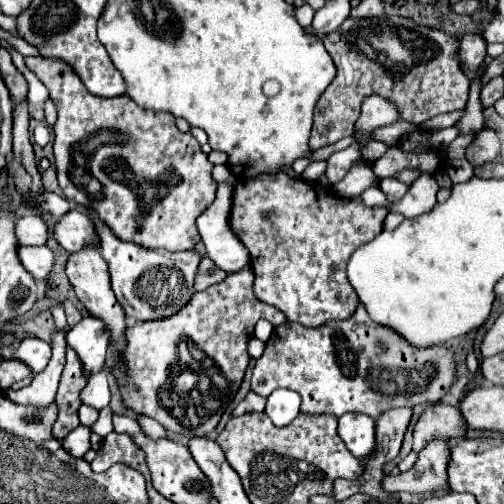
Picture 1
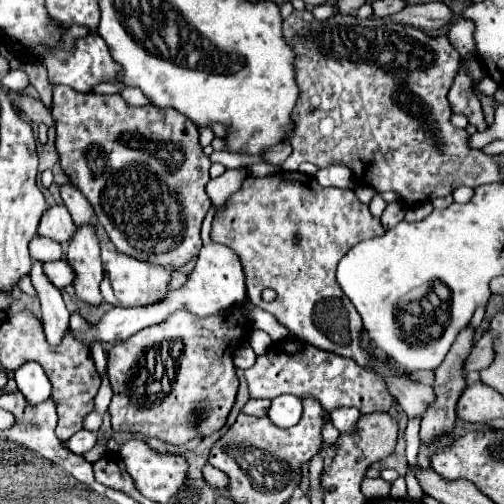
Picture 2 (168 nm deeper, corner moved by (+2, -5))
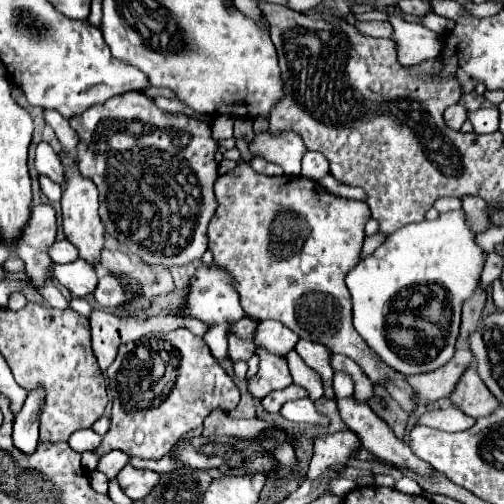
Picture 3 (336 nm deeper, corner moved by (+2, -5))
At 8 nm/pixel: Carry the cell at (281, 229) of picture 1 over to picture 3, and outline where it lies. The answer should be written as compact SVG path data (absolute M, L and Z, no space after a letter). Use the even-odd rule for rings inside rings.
M238 163L230 173L226 175L220 175L216 185L214 185L214 191L216 191L216 199L218 199L218 209L210 221L210 227L208 227L208 249L212 251L214 255L214 265L218 265L220 269L228 271L232 275L232 285L234 289L238 291L240 295L240 305L244 309L244 313L248 317L254 317L258 321L264 321L264 319L276 319L280 323L284 323L288 329L292 329L294 333L298 333L302 339L310 339L310 341L316 341L316 343L322 343L326 345L332 353L340 353L340 355L346 355L350 359L354 359L362 371L372 379L372 383L382 383L384 377L390 377L394 381L394 385L398 387L406 387L406 379L402 375L398 375L396 371L390 371L390 367L386 367L386 363L382 363L382 359L378 359L378 355L374 355L374 351L370 351L370 347L366 345L366 341L358 335L358 331L354 331L354 325L352 325L352 307L350 307L350 293L348 293L348 287L344 283L344 277L346 273L358 263L360 259L360 249L362 249L362 243L364 243L364 225L368 223L370 219L370 211L366 211L366 205L360 203L360 201L350 201L350 199L342 199L342 197L336 197L328 191L324 191L316 181L312 179L306 179L306 177L268 177L268 175L260 175L256 173L250 165L246 163Z

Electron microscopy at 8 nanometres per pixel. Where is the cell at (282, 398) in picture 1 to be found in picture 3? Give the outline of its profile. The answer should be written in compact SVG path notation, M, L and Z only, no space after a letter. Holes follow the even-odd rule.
M310 399L290 401L282 407L280 413L294 423L310 423L310 425L322 425L324 423L324 415L320 411L316 411L316 407Z

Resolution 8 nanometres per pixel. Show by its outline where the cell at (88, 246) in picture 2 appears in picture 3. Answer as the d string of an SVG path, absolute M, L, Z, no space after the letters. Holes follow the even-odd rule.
M66 155L60 159L64 165L64 193L62 193L62 217L64 217L64 233L70 243L76 245L80 251L80 257L86 259L88 263L96 265L98 263L98 251L104 247L104 225L98 217L98 189L92 179L80 175L76 157Z

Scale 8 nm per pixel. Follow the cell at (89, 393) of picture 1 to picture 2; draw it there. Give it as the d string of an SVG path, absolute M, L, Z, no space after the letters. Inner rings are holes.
M94 343L94 345L90 347L90 351L92 351L94 363L96 363L96 371L98 371L98 375L104 377L104 375L106 375L106 355L104 355L104 347L102 347L100 343Z

